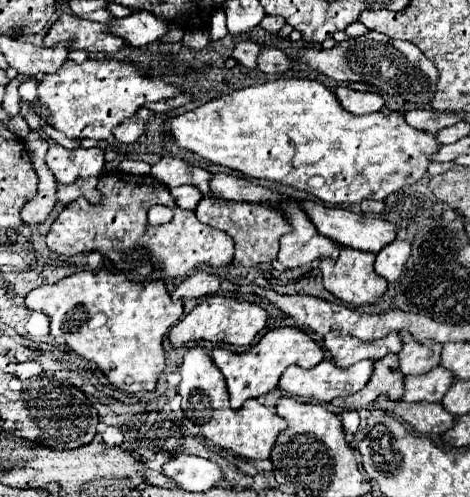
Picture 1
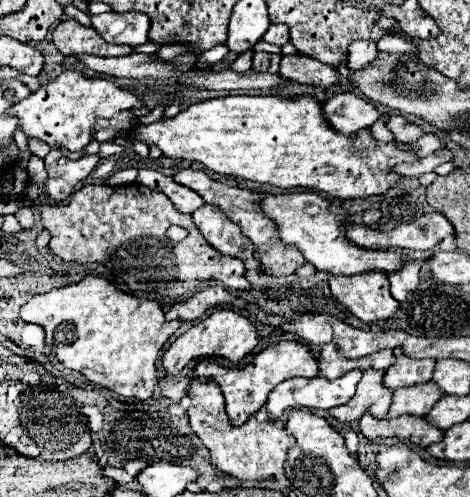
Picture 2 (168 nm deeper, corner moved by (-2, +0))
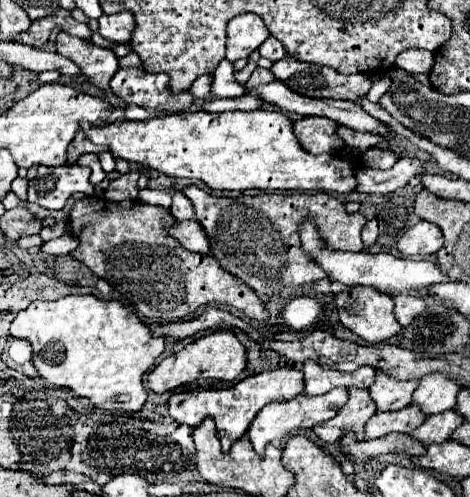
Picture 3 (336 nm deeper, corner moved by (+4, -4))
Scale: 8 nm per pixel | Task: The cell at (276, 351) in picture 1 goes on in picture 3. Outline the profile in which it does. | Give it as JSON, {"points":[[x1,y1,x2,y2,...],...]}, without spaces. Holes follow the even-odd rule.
{"points":[[280,367,274,371,264,371,260,375,250,375,228,389,196,389,174,393,168,401,168,415,176,423,184,423,192,429,198,427,206,417,212,417,216,421,222,453,228,453,232,443,244,437,244,433,248,431,250,423,254,421,254,417,262,407,266,407,272,401,290,401,300,393,302,393,302,371,294,367]]}

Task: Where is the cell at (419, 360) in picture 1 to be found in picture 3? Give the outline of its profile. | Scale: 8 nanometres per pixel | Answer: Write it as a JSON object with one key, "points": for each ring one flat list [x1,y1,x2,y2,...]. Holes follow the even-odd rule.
{"points":[[376,371,376,381,370,385,370,397,376,403,378,411,398,411,410,405,410,397,418,381,394,381,384,373]]}

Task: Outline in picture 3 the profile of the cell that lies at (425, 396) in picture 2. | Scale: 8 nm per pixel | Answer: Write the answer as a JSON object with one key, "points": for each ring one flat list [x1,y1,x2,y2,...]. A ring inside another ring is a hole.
{"points":[[400,409,394,413,376,413,368,419,364,429,364,439,384,437,388,433,412,433,422,425,426,417,418,413,418,409]]}

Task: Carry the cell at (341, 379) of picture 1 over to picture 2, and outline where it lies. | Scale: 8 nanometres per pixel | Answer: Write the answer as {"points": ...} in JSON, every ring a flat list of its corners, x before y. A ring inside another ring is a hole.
{"points":[[352,369,346,375,338,377,338,379,326,379,326,377,312,377,312,379,304,379,304,377,292,377,282,381,280,385,276,385,268,397,266,409,270,413,270,419,278,419,286,409,292,407,306,407,306,409,332,409,336,405,344,405,354,397,354,389,358,385,362,377,360,369]]}

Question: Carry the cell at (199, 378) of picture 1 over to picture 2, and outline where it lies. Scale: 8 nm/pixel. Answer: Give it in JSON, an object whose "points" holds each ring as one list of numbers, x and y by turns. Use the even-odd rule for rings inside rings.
{"points":[[196,377,190,383,190,407,188,407,188,419,192,431,202,439,202,443,208,447,212,455,212,463,232,477,238,477,242,481,260,481,270,479,274,475,284,473,284,461,288,447,294,445,294,437,284,429,278,421,258,421,256,415,252,415,242,427,232,427,226,411,224,411,224,395,214,379]]}

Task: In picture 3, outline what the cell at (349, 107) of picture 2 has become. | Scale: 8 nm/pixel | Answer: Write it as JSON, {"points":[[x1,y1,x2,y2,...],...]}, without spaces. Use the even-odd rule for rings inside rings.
{"points":[[304,117,296,121,292,129,300,147,312,155,318,155,334,153,344,147,342,141,338,141,334,127,338,127,338,123,326,121,326,117]]}

